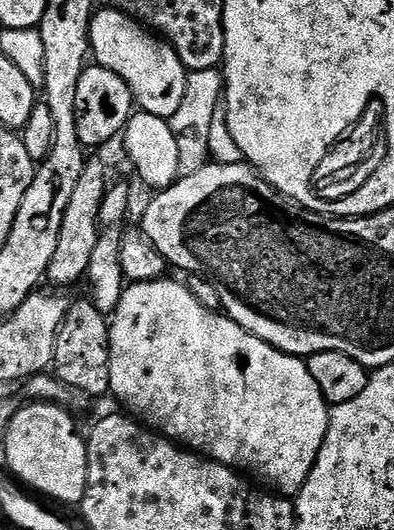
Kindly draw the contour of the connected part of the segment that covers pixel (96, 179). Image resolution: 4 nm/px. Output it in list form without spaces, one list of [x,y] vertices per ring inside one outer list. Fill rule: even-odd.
[[[94,159],[87,160],[84,171],[80,171],[80,180],[72,191],[68,211],[64,211],[64,223],[60,223],[60,239],[56,243],[56,255],[52,255],[52,263],[46,272],[51,282],[54,280],[58,285],[74,285],[86,277],[88,267],[92,263],[92,251],[96,251],[100,228],[98,216],[107,188],[105,163]]]

